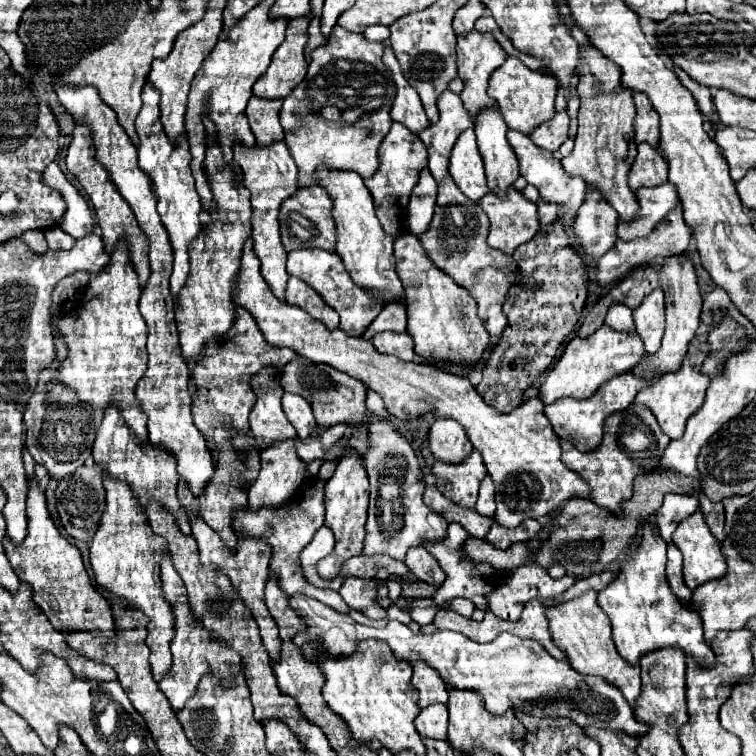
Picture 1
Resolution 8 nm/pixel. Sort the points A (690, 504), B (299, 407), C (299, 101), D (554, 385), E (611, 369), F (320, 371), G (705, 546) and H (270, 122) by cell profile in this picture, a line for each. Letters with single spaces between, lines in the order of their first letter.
A
B
C
D E
F
G
H

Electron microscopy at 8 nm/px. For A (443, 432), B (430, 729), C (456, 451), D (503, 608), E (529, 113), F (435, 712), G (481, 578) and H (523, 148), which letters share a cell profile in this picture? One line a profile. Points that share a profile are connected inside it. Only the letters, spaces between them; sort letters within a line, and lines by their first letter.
A C
B F
D
E
G
H

